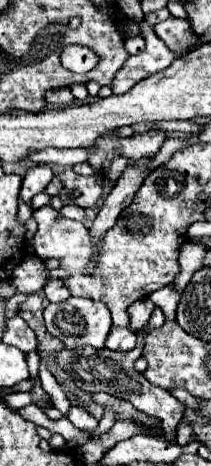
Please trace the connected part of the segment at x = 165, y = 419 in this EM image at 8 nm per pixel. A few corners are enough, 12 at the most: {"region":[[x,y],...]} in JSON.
{"region":[[159,307],[129,353],[63,349],[79,389],[105,391],[163,423],[175,439],[183,405],[133,369],[145,335],[165,323]]}

